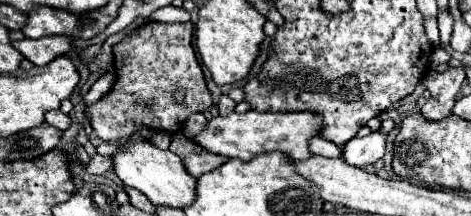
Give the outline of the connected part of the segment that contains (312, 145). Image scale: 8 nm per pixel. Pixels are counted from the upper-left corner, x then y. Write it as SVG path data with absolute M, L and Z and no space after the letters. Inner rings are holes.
M313 136L309 140L309 150L313 154L321 154L321 156L327 156L327 158L341 158L341 146L329 142L329 140L323 140L319 136Z

